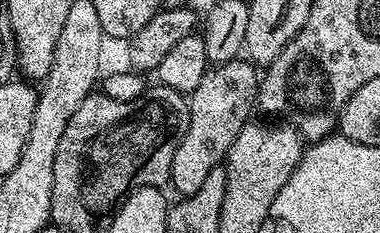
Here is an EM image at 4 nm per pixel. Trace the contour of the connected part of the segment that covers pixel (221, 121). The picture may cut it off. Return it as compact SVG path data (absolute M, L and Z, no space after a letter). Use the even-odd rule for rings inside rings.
M236 58L225 64L210 67L203 73L203 82L188 93L189 125L183 142L177 144L175 158L171 162L169 179L171 188L181 192L182 197L191 196L211 174L211 170L222 167L225 156L231 150L231 142L239 138L239 130L250 123L257 103L259 72L248 59Z

